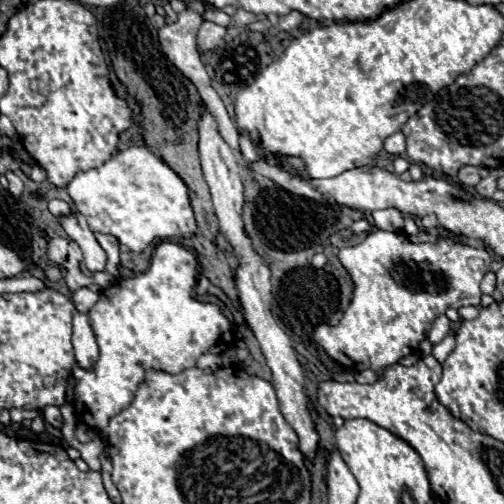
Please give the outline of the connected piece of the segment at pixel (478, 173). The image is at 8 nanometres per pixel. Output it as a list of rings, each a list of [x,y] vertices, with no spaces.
[[[464,165],[464,167],[460,169],[460,173],[458,173],[458,179],[460,179],[462,185],[466,185],[466,187],[474,187],[474,185],[478,185],[478,181],[480,181],[482,177],[486,177],[486,175],[488,175],[488,169],[486,169],[486,167]]]

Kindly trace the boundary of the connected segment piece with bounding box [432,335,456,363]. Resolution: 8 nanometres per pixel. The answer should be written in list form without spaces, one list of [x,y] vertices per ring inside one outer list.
[[[448,335],[444,341],[440,341],[438,345],[434,345],[434,349],[432,349],[432,355],[442,363],[446,357],[448,357],[448,353],[452,351],[456,347],[456,341],[454,341],[454,335]]]

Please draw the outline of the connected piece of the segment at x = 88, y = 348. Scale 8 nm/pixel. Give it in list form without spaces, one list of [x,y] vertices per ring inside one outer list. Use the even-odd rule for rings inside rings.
[[[78,311],[74,313],[72,345],[74,345],[74,357],[76,357],[78,367],[92,369],[98,361],[98,345],[96,345],[96,337],[92,333],[92,327],[88,325],[86,313],[78,313]]]

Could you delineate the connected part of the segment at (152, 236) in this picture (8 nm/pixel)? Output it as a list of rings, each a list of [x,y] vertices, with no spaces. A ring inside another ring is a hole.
[[[128,147],[102,167],[78,173],[68,195],[94,233],[114,235],[132,253],[142,253],[156,239],[190,239],[198,233],[186,183],[148,147]]]

